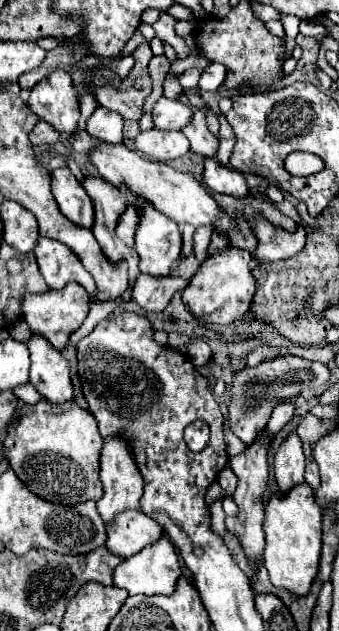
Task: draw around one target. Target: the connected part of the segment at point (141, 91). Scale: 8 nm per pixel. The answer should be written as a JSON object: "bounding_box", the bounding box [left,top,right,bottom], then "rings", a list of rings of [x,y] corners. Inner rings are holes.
{"bounding_box":[96,42,152,120],"rings":[[[142,42],[136,46],[136,50],[130,54],[136,64],[130,70],[130,74],[116,86],[114,82],[96,82],[96,100],[100,106],[114,110],[124,116],[124,120],[140,120],[144,110],[144,100],[152,92],[152,78],[148,74],[148,62],[152,60],[152,50],[148,42]]]}

